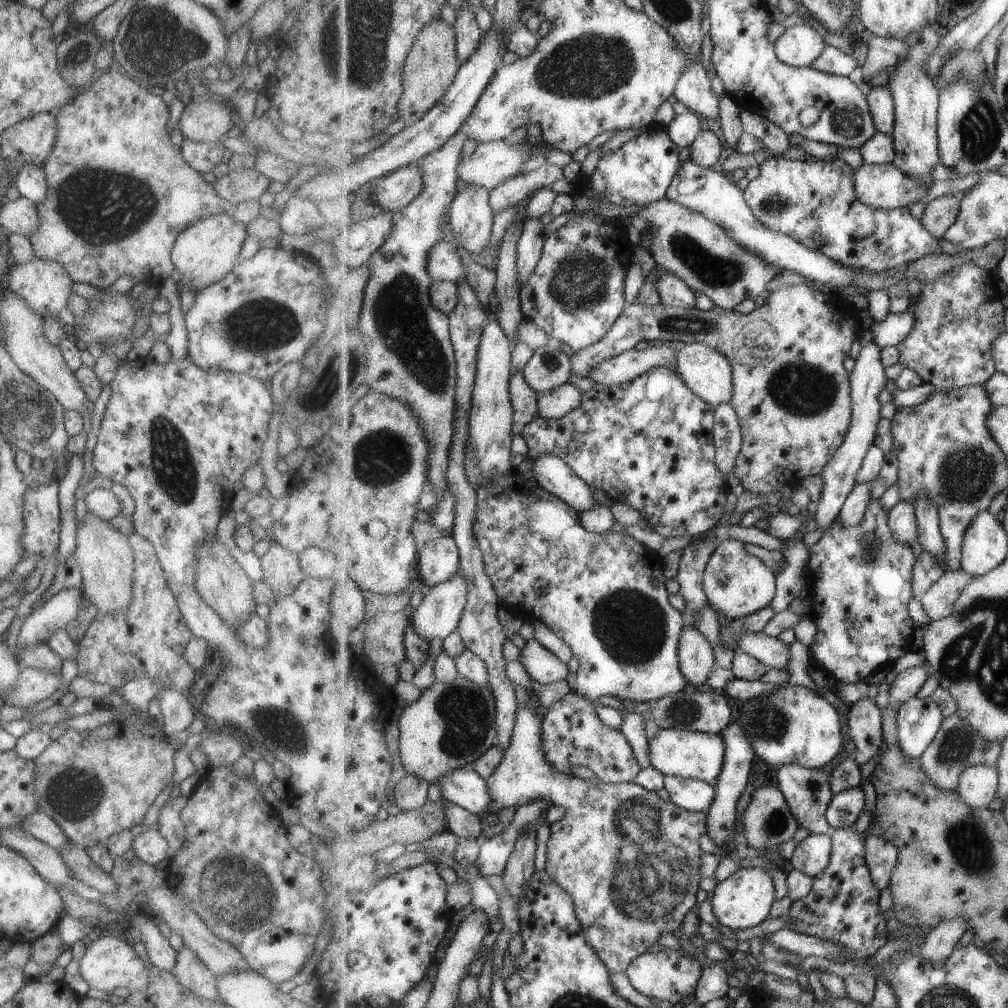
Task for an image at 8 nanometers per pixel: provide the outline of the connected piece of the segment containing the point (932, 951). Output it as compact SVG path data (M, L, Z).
M954 918L942 922L927 934L925 944L917 950L919 956L923 956L925 960L931 960L931 962L937 962L937 964L945 962L955 952L955 946L961 940L966 928L967 920L965 918Z

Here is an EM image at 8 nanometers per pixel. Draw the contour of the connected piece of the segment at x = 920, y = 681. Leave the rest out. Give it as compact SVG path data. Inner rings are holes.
M923 665L901 671L889 688L891 703L902 705L917 696L917 692L925 686L932 674L933 672L929 674Z

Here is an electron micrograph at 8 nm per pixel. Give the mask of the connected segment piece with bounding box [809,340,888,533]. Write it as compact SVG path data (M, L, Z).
M869 341L855 359L855 366L850 373L851 396L854 404L854 412L850 431L847 433L845 442L839 447L831 462L827 464L825 470L820 474L824 481L824 487L820 494L816 507L816 513L813 518L811 528L819 528L823 533L831 524L837 520L849 494L857 484L857 474L863 466L863 461L869 450L875 442L877 436L877 424L881 420L881 402L879 402L879 392L886 388L887 374L885 374L885 365L882 361L882 348L879 348L875 342Z

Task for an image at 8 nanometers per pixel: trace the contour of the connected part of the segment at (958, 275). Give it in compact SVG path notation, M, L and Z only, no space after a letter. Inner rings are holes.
M967 262L963 266L951 268L951 272L945 272L945 276L939 276L937 282L923 284L919 294L910 298L909 308L917 316L917 324L913 332L898 344L900 364L905 369L919 372L925 383L931 382L945 390L985 385L985 382L998 371L993 356L993 343L1007 330L1006 308L1001 304L1003 294L999 281L992 271L981 268L979 264Z

